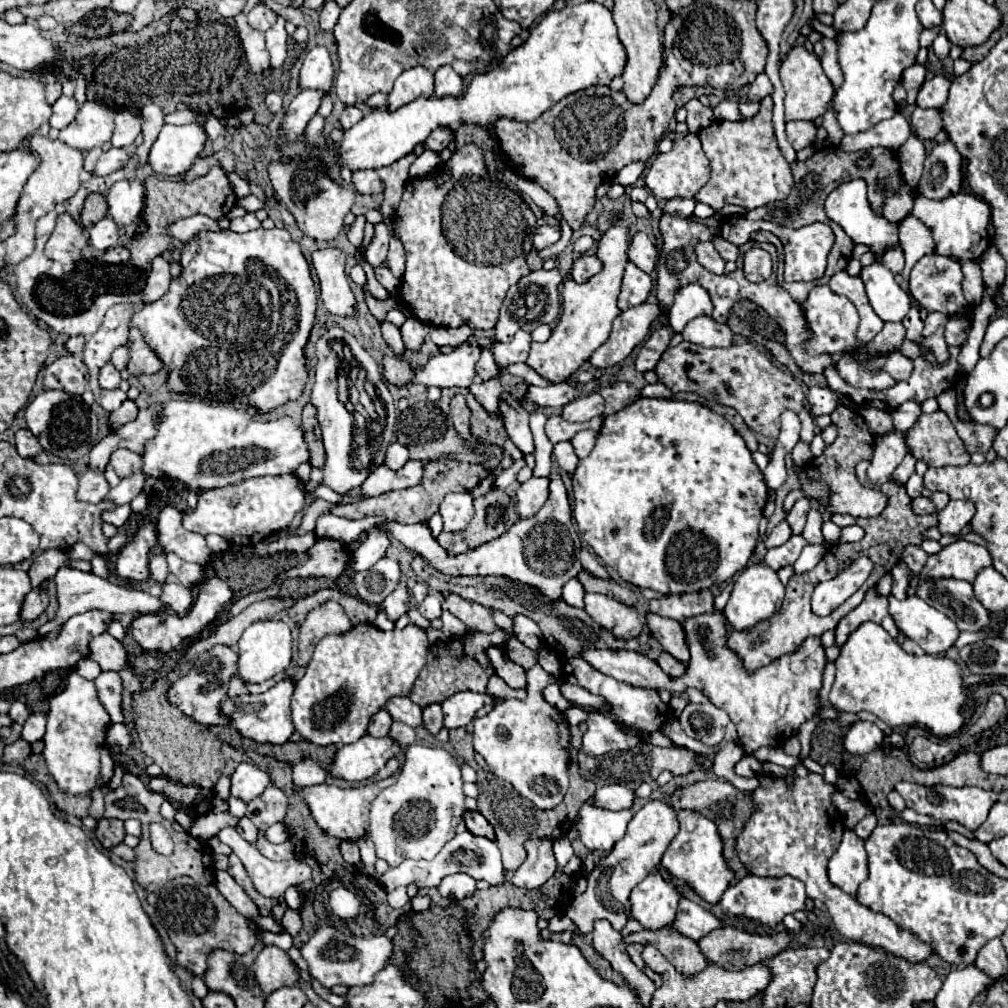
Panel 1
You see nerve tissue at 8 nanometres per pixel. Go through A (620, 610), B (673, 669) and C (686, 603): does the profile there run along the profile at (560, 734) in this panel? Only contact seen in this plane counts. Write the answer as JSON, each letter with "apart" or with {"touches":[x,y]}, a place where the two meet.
{"A":"apart","B":"apart","C":"apart"}

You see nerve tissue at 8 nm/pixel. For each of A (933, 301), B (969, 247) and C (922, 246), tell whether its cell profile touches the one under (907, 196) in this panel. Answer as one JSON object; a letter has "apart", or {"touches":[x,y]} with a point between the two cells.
{"A":"apart","B":{"touches":[913,204]},"C":{"touches":[903,218]}}

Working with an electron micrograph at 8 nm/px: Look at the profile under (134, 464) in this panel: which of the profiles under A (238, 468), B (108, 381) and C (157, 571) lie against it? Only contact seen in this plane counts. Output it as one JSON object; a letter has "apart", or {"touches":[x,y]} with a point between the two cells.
{"A":{"touches":[142,462]},"B":"apart","C":"apart"}

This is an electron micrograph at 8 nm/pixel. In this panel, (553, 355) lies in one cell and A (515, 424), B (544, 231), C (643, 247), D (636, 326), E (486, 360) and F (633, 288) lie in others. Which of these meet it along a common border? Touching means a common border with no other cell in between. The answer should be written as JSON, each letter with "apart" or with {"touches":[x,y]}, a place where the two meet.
{"A":"apart","B":"apart","C":{"touches":[628,247]},"D":{"touches":[607,338]},"E":"apart","F":{"touches":[620,287]}}

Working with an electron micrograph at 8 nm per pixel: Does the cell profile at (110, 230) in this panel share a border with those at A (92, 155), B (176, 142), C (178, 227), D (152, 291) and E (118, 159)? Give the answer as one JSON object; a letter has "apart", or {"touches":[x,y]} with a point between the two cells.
{"A":"apart","B":"apart","C":"apart","D":"apart","E":"apart"}

